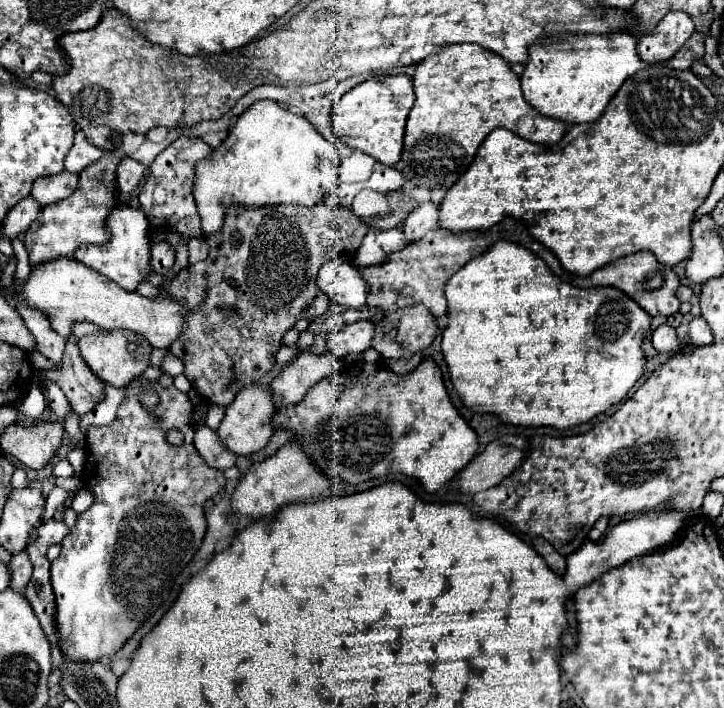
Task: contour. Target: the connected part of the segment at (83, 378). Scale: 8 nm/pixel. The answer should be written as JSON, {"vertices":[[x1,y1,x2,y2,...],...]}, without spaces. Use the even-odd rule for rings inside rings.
{"vertices":[[70,335,66,339,62,369,46,371,46,375,60,385,72,405,72,411,80,417,92,411,104,395,104,383,98,381,98,377,94,377,94,371,86,367,86,361,82,361,76,335]]}

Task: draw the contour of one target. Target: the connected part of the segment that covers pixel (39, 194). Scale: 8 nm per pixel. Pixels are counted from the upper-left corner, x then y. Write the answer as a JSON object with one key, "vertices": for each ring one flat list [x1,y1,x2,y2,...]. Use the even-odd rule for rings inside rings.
{"vertices":[[62,171,56,173,54,177,38,177,38,181,34,181,32,185,32,197,40,205,50,205,70,197,76,187,78,187,78,175]]}

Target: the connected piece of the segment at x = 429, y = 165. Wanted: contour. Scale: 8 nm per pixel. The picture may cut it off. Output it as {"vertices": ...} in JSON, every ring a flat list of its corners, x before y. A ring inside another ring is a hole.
{"vertices":[[476,43,444,45,438,53,422,59,416,65,412,79,416,103,408,115,404,149,402,149,402,157,396,169,404,173,406,181,418,187,444,189,444,191,450,189,470,167,478,145,496,127,510,129,512,133,522,135,524,139,542,143,542,145,556,145,566,133,566,125,562,121,538,113,538,109,534,109,524,99,522,89,520,89,520,79,510,69,510,65,496,53,490,53,490,49,484,49]]}

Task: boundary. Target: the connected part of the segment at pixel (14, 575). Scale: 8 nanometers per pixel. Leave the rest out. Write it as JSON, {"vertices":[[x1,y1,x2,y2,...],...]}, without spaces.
{"vertices":[[22,551,22,553,12,555,8,571,10,571,10,587,18,593,24,593,24,587,30,579,30,573,32,573,32,563,28,559,28,553]]}

